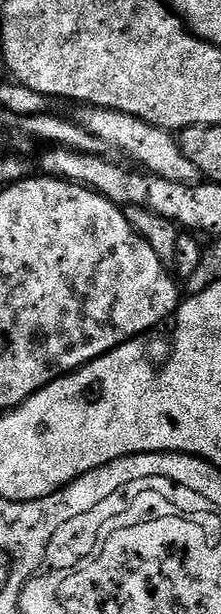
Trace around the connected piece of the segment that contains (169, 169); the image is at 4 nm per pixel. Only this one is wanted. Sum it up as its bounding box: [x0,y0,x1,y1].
[76,106,200,184]

